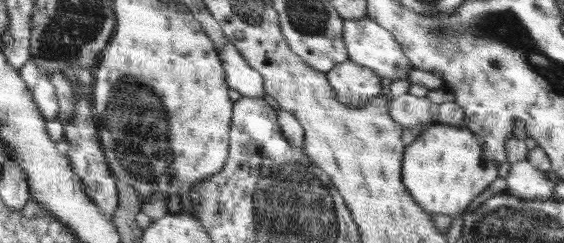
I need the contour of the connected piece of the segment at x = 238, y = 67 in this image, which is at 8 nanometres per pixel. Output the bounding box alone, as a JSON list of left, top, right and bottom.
[218,42,265,98]

